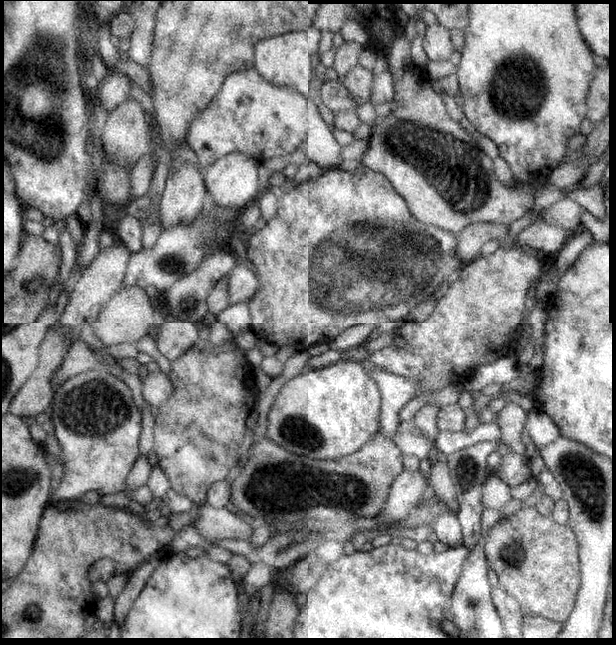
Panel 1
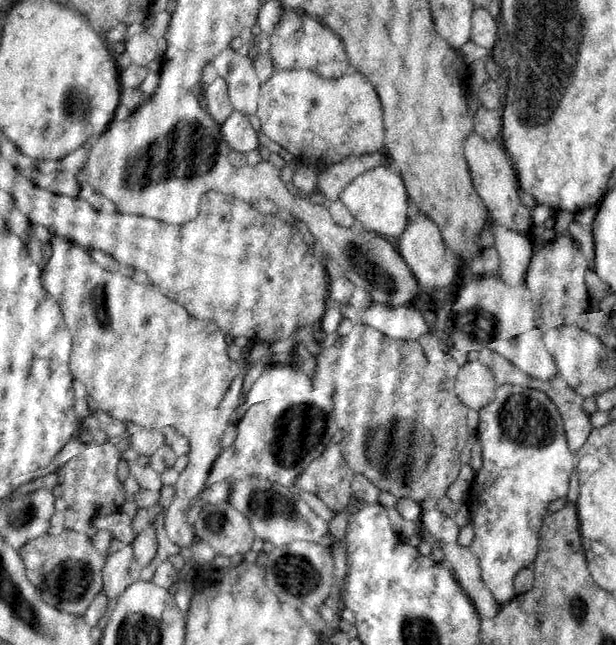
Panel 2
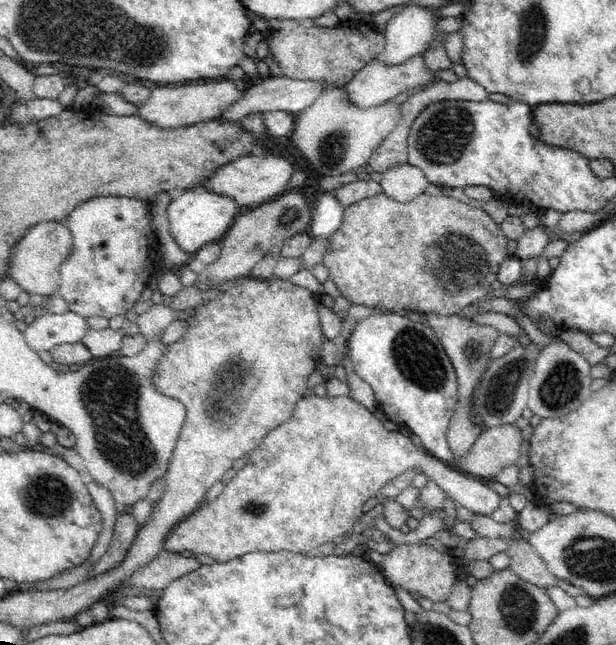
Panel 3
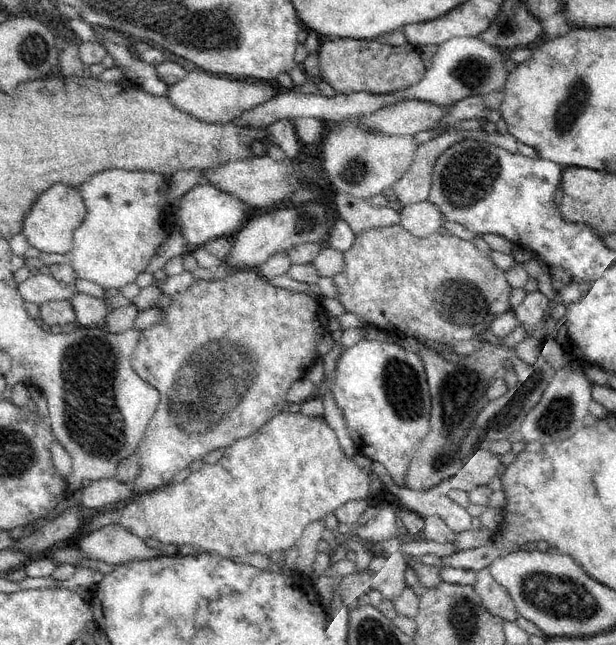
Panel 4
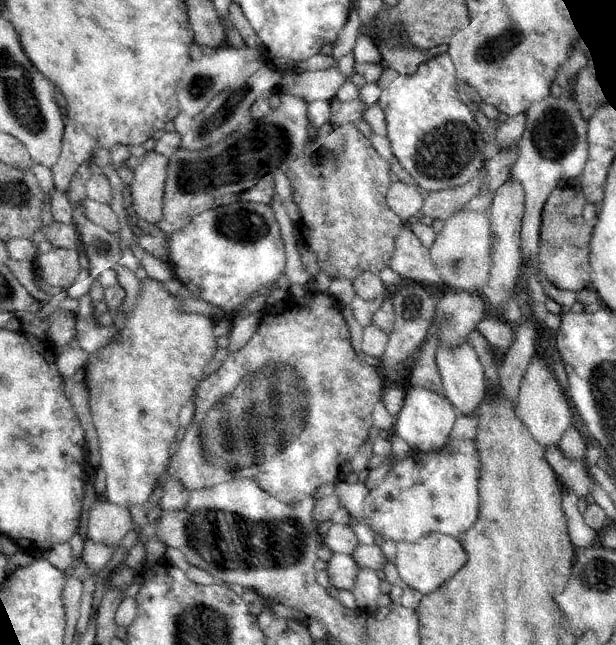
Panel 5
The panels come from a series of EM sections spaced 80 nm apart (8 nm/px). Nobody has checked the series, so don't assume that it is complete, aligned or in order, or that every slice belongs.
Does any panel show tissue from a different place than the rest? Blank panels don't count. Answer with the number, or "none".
none

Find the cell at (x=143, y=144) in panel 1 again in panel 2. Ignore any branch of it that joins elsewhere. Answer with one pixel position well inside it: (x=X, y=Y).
(x=489, y=164)

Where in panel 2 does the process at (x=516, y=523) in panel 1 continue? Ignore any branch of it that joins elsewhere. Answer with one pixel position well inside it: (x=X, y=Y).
(x=67, y=568)

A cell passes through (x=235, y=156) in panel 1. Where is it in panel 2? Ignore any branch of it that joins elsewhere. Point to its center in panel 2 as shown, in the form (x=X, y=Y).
(x=379, y=199)

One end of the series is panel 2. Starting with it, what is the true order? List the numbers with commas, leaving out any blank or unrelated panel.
2, 3, 4, 5, 1

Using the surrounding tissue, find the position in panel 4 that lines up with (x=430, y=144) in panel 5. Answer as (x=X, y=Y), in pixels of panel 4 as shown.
(x=475, y=189)

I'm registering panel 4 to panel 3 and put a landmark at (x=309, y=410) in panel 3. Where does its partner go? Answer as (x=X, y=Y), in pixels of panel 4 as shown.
(x=282, y=423)

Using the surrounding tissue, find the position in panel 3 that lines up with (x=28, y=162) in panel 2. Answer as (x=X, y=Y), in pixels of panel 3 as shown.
(x=97, y=557)

